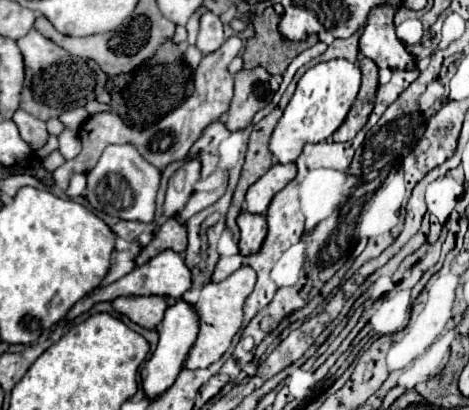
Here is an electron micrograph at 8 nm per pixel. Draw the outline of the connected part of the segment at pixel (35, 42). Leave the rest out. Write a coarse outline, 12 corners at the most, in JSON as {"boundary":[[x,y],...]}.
{"boundary":[[35,28],[21,110],[47,122],[105,92],[97,62],[71,56]]}

